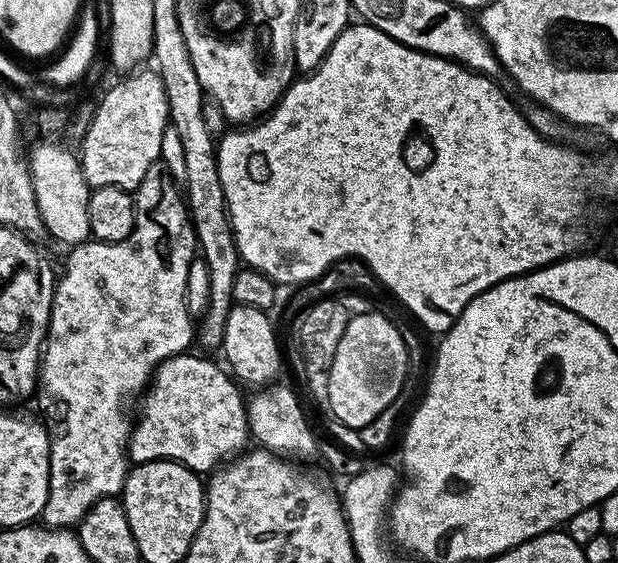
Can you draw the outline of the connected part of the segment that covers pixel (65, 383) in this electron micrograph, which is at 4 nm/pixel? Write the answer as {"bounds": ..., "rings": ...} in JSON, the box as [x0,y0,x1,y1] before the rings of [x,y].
{"bounds":[36,161,196,528],"rings":[[[161,161],[153,163],[144,173],[144,181],[133,192],[135,209],[135,227],[130,236],[119,243],[102,243],[87,241],[77,244],[74,251],[66,259],[66,276],[57,280],[54,289],[54,300],[50,310],[50,324],[46,330],[46,342],[42,348],[42,361],[38,369],[38,386],[36,400],[42,406],[44,422],[50,432],[50,484],[48,485],[48,501],[40,516],[41,522],[47,527],[73,528],[96,505],[96,501],[118,497],[122,494],[122,486],[128,470],[128,444],[132,430],[132,411],[130,415],[130,399],[137,400],[149,387],[151,378],[158,366],[173,355],[183,354],[186,347],[196,339],[196,327],[192,316],[186,311],[184,293],[188,281],[188,265],[196,258],[196,240],[194,229],[190,225],[190,212],[186,210],[186,201],[180,190],[180,183]]]}

